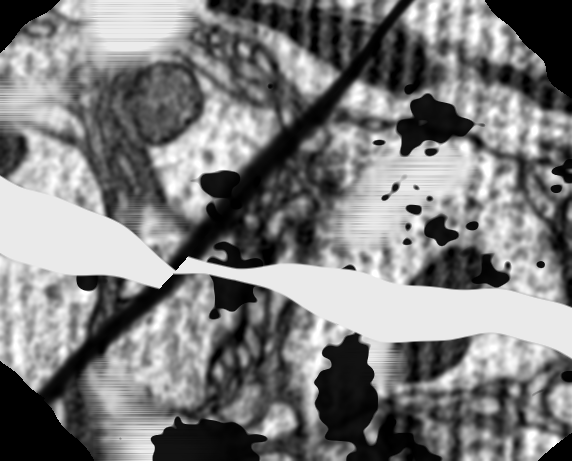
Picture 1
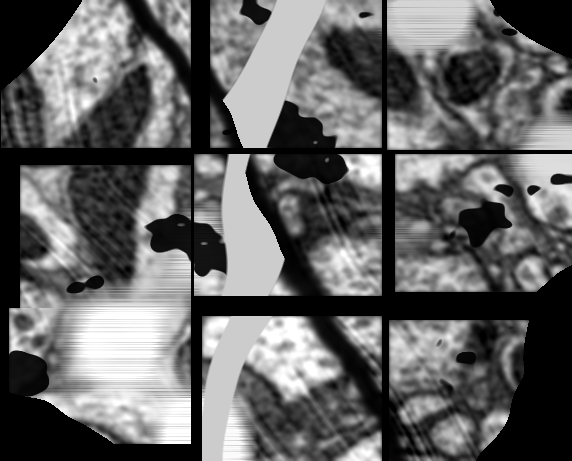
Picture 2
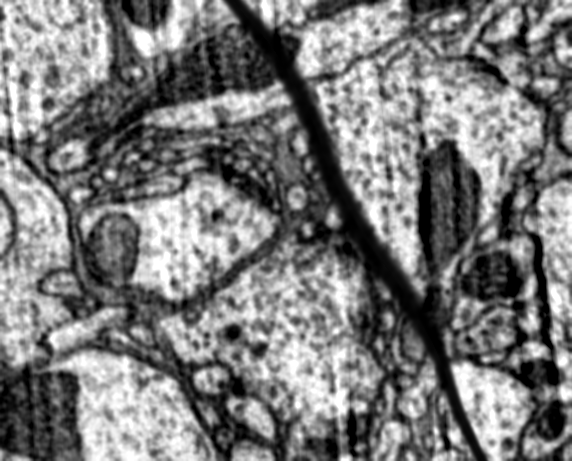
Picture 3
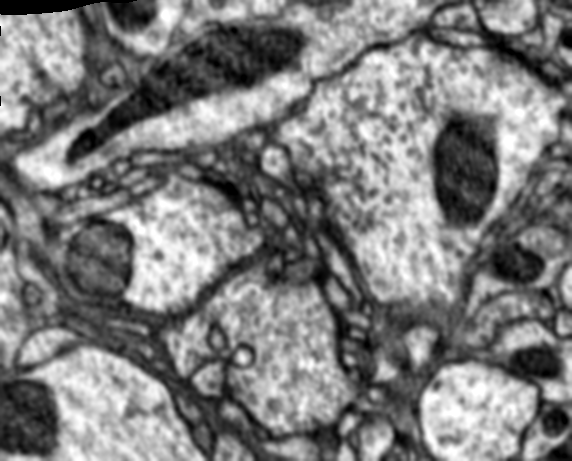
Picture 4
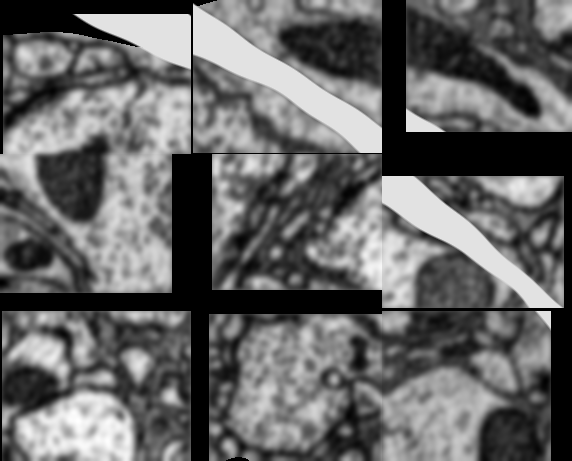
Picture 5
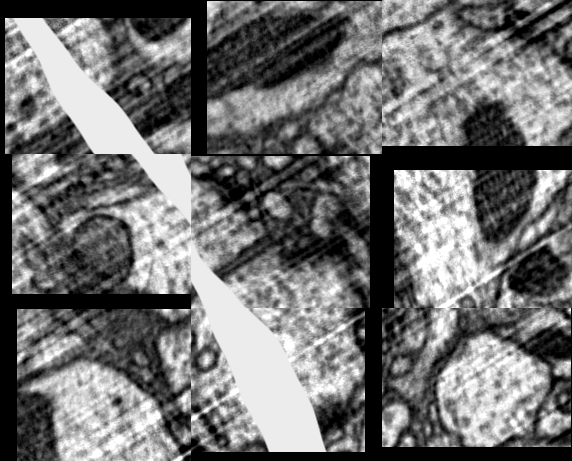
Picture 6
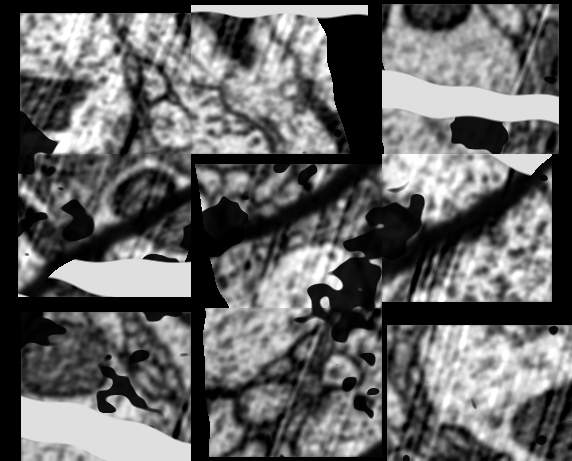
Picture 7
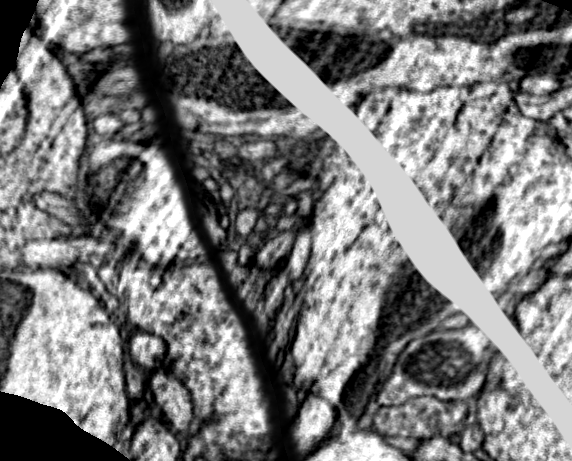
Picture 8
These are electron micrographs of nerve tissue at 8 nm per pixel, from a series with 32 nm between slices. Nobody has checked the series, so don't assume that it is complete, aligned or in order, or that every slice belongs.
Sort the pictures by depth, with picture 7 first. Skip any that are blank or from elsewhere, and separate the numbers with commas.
7, 5, 4, 1, 6, 2, 3, 8

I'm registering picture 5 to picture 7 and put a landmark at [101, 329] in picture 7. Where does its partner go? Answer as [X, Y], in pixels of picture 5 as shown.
[491, 234]

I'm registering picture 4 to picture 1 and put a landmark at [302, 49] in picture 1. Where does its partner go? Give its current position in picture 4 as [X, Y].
[162, 116]

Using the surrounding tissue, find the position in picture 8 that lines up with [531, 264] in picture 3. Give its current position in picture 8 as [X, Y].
[484, 363]

